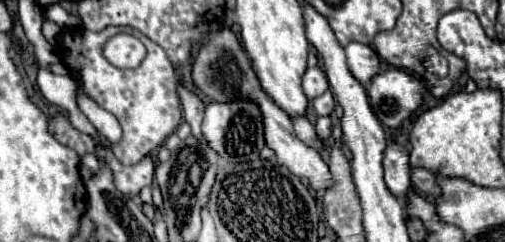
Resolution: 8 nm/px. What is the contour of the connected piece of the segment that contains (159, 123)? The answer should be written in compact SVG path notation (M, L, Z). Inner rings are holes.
M108 26L102 32L64 30L60 42L62 42L60 54L62 54L64 64L82 80L84 90L88 90L88 96L94 98L98 106L114 114L116 120L120 122L124 134L120 142L112 144L112 150L122 164L136 164L142 156L158 148L178 128L182 120L182 110L180 110L180 102L176 94L176 72L166 52L158 44L154 44L144 34L128 26ZM122 32L136 36L146 46L146 58L134 70L116 68L102 54L104 44L112 36L122 34ZM90 42L94 44L90 46Z

